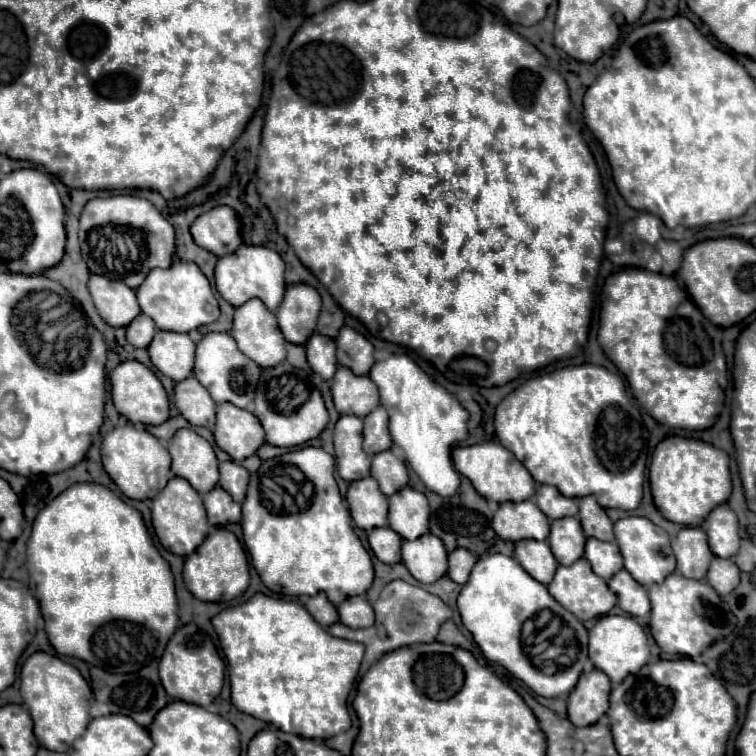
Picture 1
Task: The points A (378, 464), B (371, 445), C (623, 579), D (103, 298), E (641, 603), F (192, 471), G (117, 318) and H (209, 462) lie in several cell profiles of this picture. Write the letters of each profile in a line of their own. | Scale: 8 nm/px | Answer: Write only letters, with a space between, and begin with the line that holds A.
A
B
C E
D G
F H

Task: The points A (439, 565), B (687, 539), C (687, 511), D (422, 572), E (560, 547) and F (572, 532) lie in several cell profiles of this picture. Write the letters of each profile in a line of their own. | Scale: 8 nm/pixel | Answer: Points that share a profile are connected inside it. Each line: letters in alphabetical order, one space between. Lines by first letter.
A D
B
C
E F

